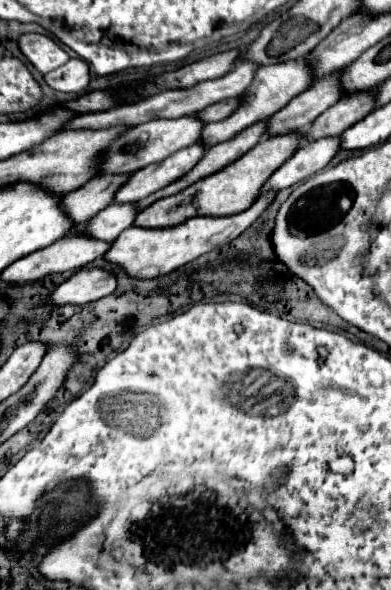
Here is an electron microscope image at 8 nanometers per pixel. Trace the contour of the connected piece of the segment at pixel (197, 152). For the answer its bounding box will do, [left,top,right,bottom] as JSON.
[114,142,206,204]

